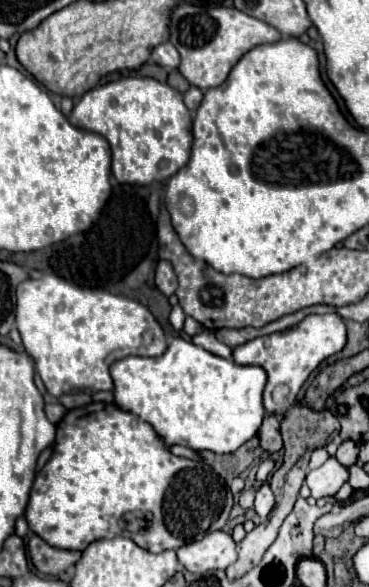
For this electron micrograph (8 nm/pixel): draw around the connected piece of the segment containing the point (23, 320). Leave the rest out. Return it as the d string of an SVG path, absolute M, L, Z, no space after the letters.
M60 276L24 280L16 292L16 326L24 350L36 360L46 390L60 398L74 390L112 390L110 364L126 356L160 356L166 350L162 326L136 300L106 290L80 288Z

